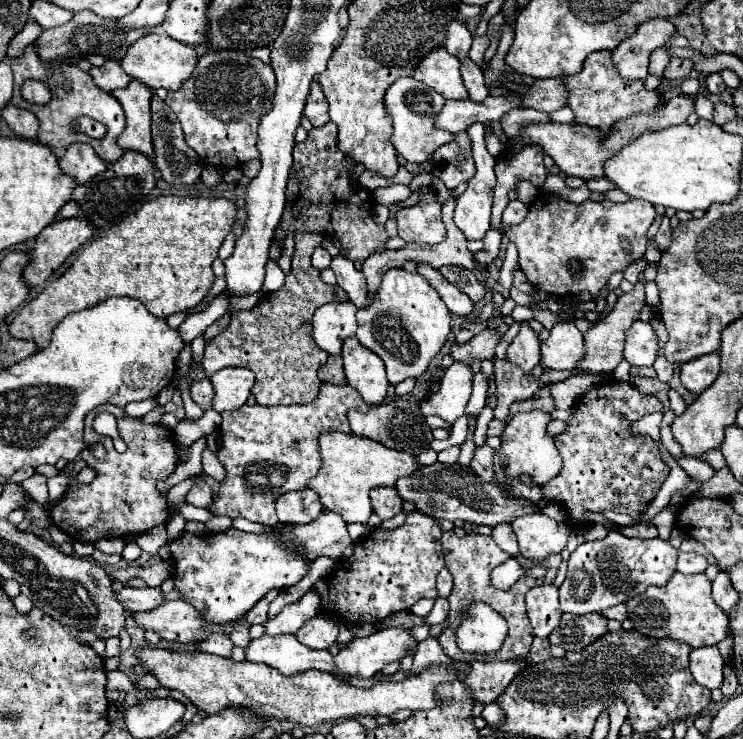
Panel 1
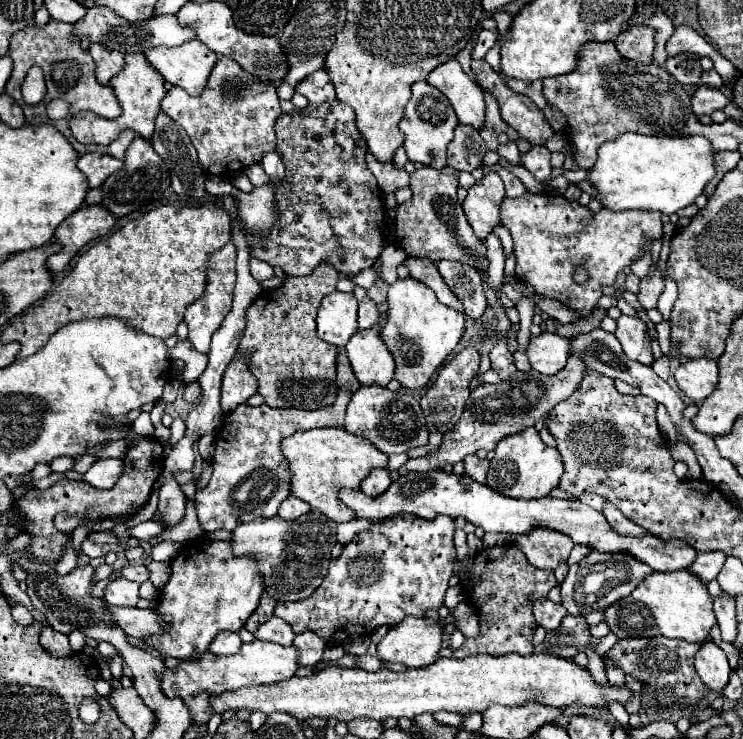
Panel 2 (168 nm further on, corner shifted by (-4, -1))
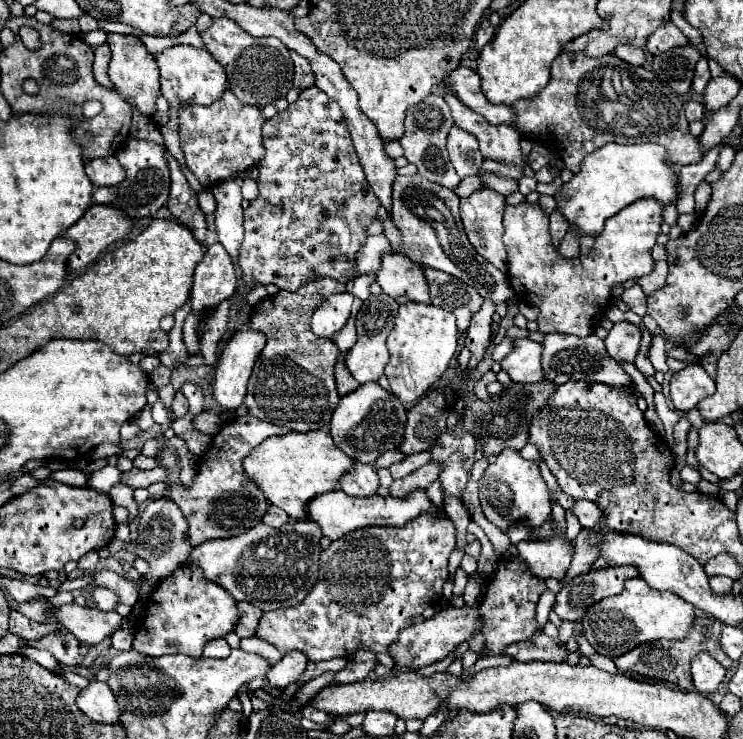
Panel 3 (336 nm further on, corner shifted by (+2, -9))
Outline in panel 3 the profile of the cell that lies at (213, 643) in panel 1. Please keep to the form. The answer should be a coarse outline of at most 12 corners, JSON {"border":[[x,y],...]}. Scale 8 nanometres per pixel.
{"border":[[224,638],[204,646],[206,658],[228,658],[230,646]]}

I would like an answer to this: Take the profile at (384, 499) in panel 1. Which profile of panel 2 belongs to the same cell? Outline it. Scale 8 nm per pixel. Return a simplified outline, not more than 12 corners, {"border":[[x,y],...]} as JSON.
{"border":[[376,468],[362,480],[360,490],[368,496],[386,492],[388,470]]}

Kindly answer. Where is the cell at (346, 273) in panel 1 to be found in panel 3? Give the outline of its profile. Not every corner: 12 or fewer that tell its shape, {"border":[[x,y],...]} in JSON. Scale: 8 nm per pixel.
{"border":[[354,318],[346,322],[334,344],[348,352],[356,342]]}

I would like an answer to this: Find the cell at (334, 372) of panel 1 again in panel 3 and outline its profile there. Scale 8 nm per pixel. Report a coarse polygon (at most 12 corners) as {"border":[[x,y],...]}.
{"border":[[342,358],[336,362],[338,394],[346,396],[360,386]]}

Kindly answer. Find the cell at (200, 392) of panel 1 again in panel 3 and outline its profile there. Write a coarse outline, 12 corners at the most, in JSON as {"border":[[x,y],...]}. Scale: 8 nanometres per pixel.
{"border":[[176,392],[172,412],[176,418],[188,412],[188,400]]}

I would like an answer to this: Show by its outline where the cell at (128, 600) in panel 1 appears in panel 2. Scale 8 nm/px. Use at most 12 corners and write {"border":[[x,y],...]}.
{"border":[[112,580],[104,600],[116,606],[136,606],[138,582]]}

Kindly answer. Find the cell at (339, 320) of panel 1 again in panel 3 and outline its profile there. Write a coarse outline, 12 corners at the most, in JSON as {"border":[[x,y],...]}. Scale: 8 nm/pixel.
{"border":[[330,296],[312,314],[312,332],[332,340],[350,318],[354,296]]}

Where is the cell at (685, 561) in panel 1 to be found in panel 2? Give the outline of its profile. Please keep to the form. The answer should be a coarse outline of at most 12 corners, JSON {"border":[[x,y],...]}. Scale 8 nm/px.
{"border":[[700,552],[690,570],[708,584],[718,576],[724,552]]}

